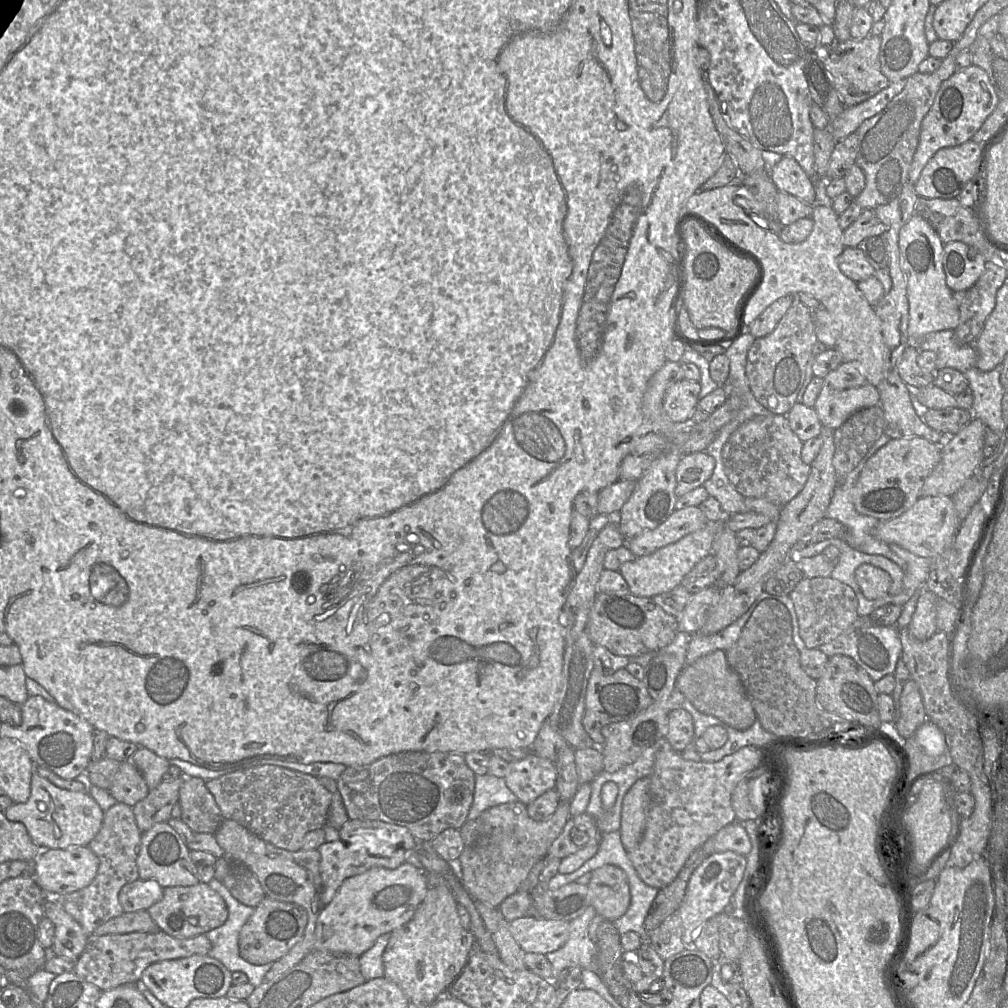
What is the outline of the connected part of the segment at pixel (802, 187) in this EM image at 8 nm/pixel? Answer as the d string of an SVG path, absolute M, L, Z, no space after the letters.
M783 156L770 171L770 177L779 192L791 194L808 205L815 204L814 181L792 157Z

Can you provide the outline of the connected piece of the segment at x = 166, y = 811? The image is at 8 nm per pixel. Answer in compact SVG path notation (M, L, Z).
M185 778L161 781L145 798L132 806L136 824L142 833L156 823L167 822L171 818L171 811L179 800L179 789Z

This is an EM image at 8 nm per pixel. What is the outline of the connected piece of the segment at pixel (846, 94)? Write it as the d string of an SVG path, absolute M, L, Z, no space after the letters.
M867 36L862 39L834 41L828 47L824 67L832 77L833 84L845 106L854 106L873 97L886 88L890 82L883 75L879 63L880 36Z

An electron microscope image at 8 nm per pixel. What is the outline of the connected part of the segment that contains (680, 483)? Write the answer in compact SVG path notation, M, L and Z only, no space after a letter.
M706 451L683 455L676 469L677 498L703 485L712 476L714 468L715 460Z

